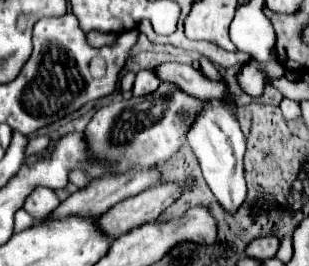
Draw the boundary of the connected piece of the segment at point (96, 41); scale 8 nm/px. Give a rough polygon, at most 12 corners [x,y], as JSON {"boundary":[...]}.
{"boundary":[[95,33],[87,35],[93,47],[101,47],[115,41],[115,35]]}

